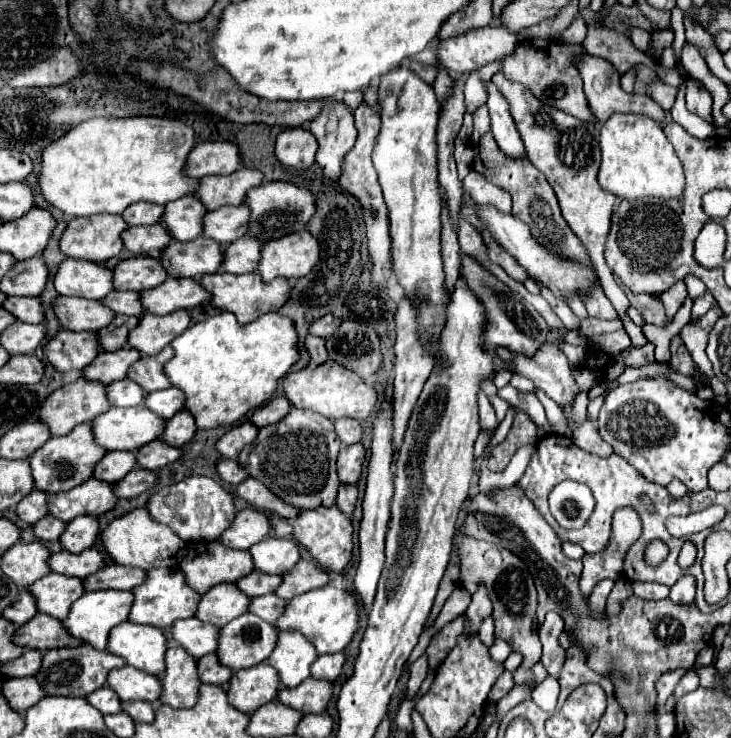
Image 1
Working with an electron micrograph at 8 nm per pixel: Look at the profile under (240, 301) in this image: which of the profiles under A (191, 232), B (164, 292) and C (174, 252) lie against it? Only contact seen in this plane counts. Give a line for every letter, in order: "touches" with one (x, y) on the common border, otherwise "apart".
A: apart
B: touches (206, 289)
C: touches (209, 273)

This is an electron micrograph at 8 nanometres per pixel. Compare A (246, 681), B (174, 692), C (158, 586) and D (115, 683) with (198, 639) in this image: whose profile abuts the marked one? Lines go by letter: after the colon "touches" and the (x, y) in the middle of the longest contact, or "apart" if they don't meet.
A: apart
B: touches (188, 651)
C: touches (181, 619)
D: apart

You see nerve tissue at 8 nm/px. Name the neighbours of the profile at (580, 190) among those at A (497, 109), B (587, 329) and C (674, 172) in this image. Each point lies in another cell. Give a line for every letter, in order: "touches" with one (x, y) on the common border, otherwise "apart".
A: touches (511, 115)
B: touches (621, 321)
C: touches (599, 165)

